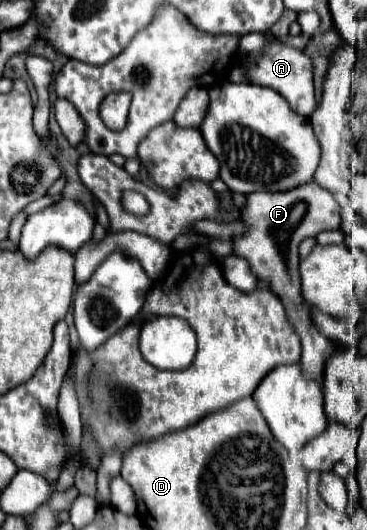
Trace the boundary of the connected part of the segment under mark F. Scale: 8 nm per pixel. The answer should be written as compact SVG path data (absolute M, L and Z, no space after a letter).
M318 183L304 185L302 189L292 189L290 193L252 193L248 195L248 205L242 215L248 225L248 233L234 239L234 253L250 259L254 263L254 273L260 281L268 281L272 291L282 299L286 313L300 335L302 357L300 365L310 379L322 381L322 369L328 351L334 351L332 343L314 327L308 309L300 297L300 273L298 273L298 245L306 237L314 237L320 231L340 227L340 205L334 201L332 193L322 189Z

